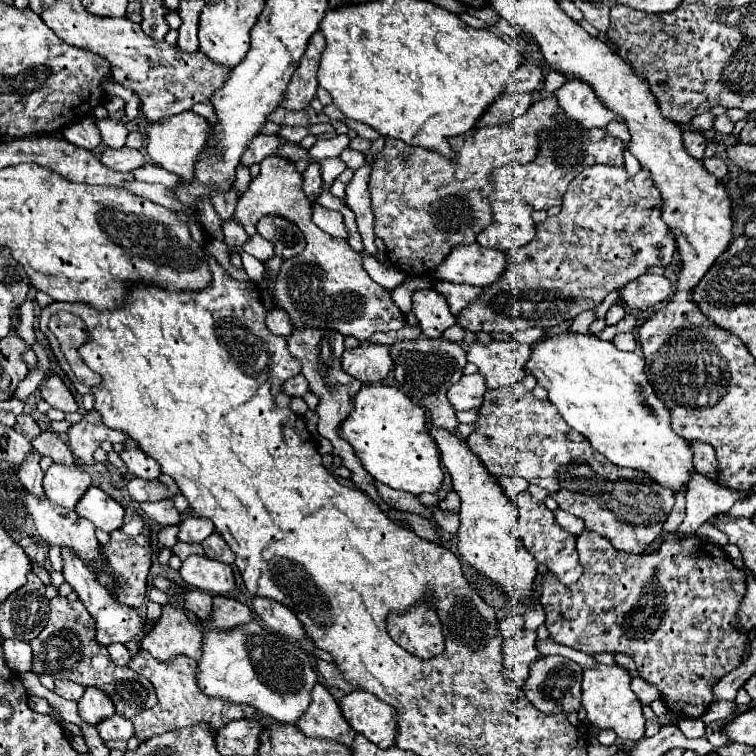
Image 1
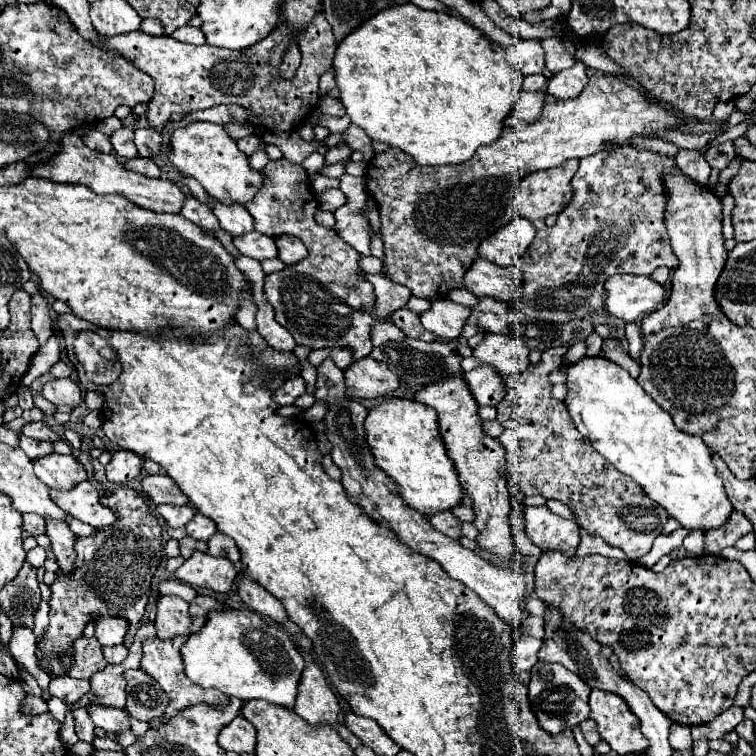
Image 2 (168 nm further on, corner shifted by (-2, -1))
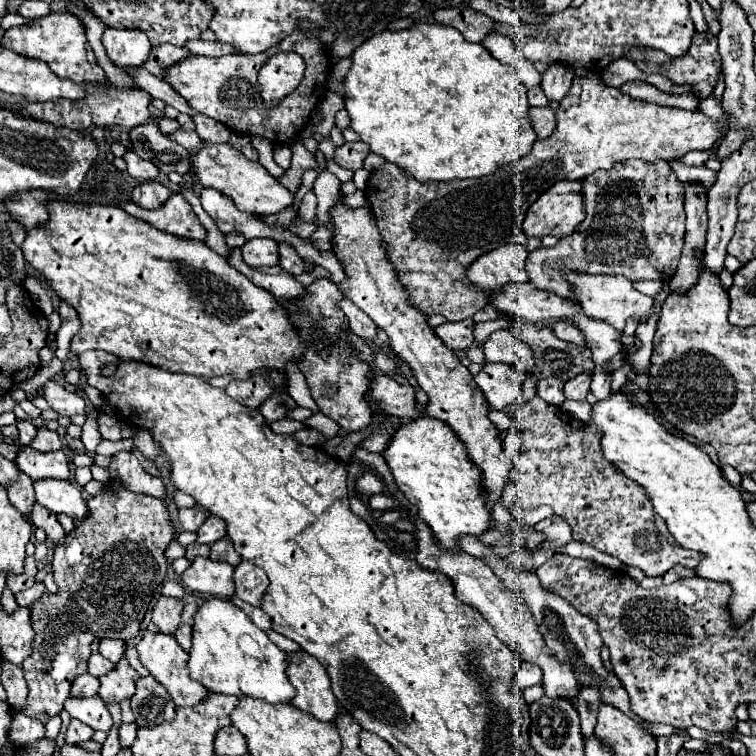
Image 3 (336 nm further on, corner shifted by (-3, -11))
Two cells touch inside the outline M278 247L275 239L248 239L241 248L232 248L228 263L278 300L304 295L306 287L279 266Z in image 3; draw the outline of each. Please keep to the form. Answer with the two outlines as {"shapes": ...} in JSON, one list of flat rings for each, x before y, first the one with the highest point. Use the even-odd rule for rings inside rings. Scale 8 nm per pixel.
{"shapes":[[[271,238,248,239,240,248,243,261,250,267,272,267,278,264,279,242]],[[232,248,228,263,236,271,243,273,254,285,269,291,269,294,279,299,294,299,305,294,305,288,299,284,294,275,290,275,279,264,272,267,250,267,243,261,240,248]]]}

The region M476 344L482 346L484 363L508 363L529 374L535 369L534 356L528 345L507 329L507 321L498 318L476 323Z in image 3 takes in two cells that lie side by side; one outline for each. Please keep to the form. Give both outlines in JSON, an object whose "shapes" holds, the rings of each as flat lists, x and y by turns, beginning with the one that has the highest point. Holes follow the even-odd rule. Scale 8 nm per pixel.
{"shapes":[[[501,318,476,323,476,327,474,329,474,338,476,344,483,346,491,333,503,329,507,329,507,321,504,321,504,319]],[[508,329,491,333,482,349,484,363,508,363,525,374,535,369,534,356,528,345]]]}

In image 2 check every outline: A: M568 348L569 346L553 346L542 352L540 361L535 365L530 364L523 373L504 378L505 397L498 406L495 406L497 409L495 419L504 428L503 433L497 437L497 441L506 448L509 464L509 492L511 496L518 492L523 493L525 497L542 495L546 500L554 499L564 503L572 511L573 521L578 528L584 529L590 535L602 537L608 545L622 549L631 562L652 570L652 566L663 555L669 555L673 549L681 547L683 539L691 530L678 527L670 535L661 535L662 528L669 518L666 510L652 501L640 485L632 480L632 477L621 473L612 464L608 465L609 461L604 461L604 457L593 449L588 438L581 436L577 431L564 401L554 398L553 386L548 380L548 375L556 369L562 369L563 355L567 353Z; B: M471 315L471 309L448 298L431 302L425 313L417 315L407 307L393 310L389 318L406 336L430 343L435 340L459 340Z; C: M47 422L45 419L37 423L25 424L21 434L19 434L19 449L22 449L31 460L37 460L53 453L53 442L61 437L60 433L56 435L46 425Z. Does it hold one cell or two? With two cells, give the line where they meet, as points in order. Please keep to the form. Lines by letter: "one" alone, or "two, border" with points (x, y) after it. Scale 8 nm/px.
A: two, border (660, 535), (652, 542), (650, 550), (634, 561)
B: two, border (420, 315), (419, 320), (421, 324), (439, 339)
C: two, border (21, 434), (37, 439), (52, 442)

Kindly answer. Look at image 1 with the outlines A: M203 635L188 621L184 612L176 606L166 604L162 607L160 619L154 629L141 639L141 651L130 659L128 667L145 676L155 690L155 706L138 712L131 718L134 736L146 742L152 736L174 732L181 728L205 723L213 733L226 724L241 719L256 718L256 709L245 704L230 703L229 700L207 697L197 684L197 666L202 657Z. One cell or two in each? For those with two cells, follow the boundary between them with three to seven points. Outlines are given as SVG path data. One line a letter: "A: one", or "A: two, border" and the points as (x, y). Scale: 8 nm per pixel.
A: two, border (141, 650), (144, 649), (159, 661), (164, 662), (178, 655), (186, 655), (196, 663)

